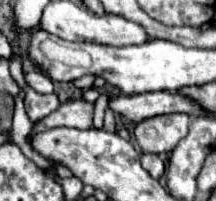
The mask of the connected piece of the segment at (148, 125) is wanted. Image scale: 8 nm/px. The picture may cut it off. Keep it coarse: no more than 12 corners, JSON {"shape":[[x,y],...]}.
{"shape":[[164,114],[136,124],[142,154],[172,152],[190,116]]}

